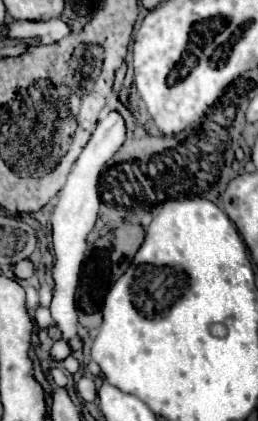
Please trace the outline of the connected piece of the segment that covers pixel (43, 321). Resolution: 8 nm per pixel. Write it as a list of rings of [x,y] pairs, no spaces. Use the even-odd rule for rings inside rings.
[[[39,307],[39,309],[35,311],[33,321],[35,321],[35,325],[37,325],[39,329],[47,329],[49,325],[53,325],[53,321],[51,321],[51,313],[49,313],[47,307]]]

